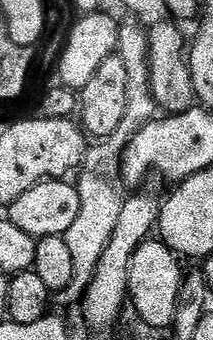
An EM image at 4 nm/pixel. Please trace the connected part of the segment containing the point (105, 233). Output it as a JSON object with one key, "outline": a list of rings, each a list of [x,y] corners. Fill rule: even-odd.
{"outline":[[[136,22],[122,23],[117,30],[116,55],[121,57],[123,66],[127,66],[127,78],[129,79],[129,105],[123,122],[119,122],[115,134],[104,137],[100,142],[88,149],[85,153],[85,162],[80,169],[81,177],[75,180],[77,193],[79,194],[79,214],[71,230],[65,232],[67,250],[71,254],[71,266],[75,275],[71,278],[71,286],[67,286],[61,292],[56,293],[55,300],[61,304],[82,303],[83,297],[95,274],[95,266],[99,266],[99,258],[103,258],[103,250],[107,250],[107,242],[111,242],[111,233],[119,223],[119,210],[123,203],[122,189],[115,177],[120,169],[121,155],[129,145],[129,140],[137,133],[142,124],[156,120],[159,109],[153,92],[149,89],[149,33]]]}

